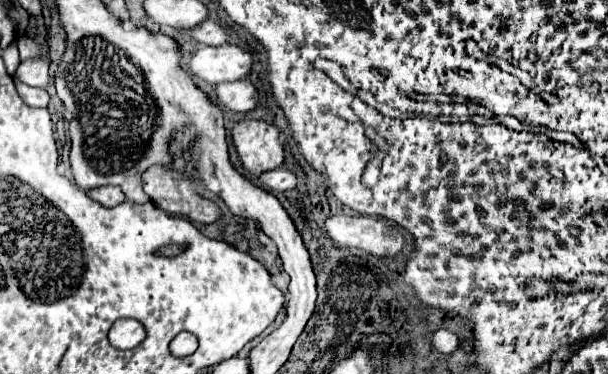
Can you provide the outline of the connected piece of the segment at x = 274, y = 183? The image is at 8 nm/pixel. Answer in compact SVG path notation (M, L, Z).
M277 167L273 171L267 171L259 175L259 185L267 191L287 191L295 187L295 175L283 167Z

